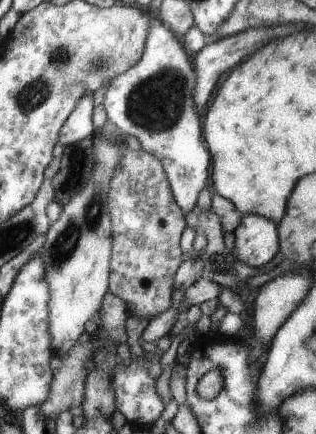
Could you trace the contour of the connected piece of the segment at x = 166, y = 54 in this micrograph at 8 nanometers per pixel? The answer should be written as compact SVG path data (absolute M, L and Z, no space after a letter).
M152 18L149 21L142 57L128 70L107 81L104 101L101 104L108 123L123 136L134 136L140 143L141 150L152 154L152 157L160 162L175 206L184 216L196 209L198 193L209 182L211 169L209 153L204 142L200 142L198 109L193 106L191 100L194 77L191 57L181 46L180 38L174 37L158 19Z

